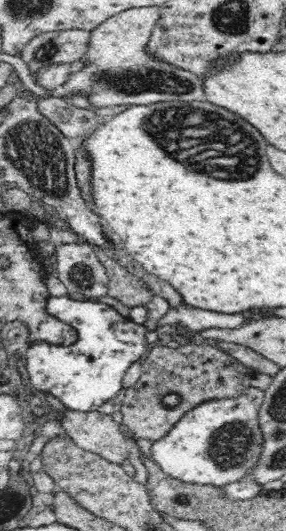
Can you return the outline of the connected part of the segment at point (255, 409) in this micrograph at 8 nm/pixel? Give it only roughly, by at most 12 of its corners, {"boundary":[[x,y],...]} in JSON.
{"boundary":[[264,391],[203,401],[152,441],[169,476],[220,486],[260,459]]}

